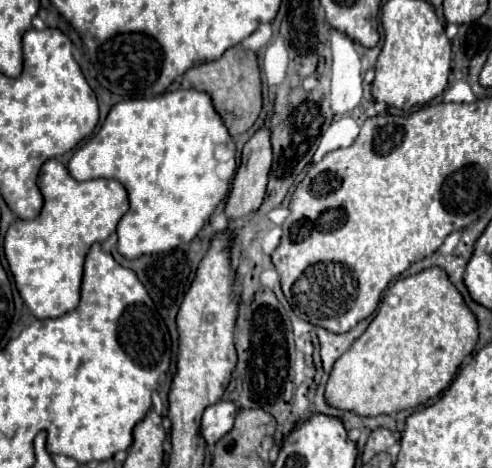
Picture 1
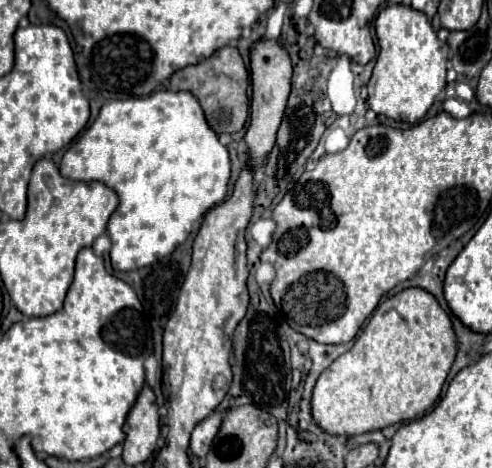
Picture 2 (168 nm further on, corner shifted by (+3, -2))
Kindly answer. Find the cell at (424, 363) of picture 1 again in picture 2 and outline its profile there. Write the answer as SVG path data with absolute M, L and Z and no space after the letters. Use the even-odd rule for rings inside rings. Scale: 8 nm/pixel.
M421 287L403 289L375 309L355 345L321 373L313 389L313 419L331 435L361 435L399 421L411 421L423 415L437 401L455 355L457 335L451 317L441 309L437 297Z

